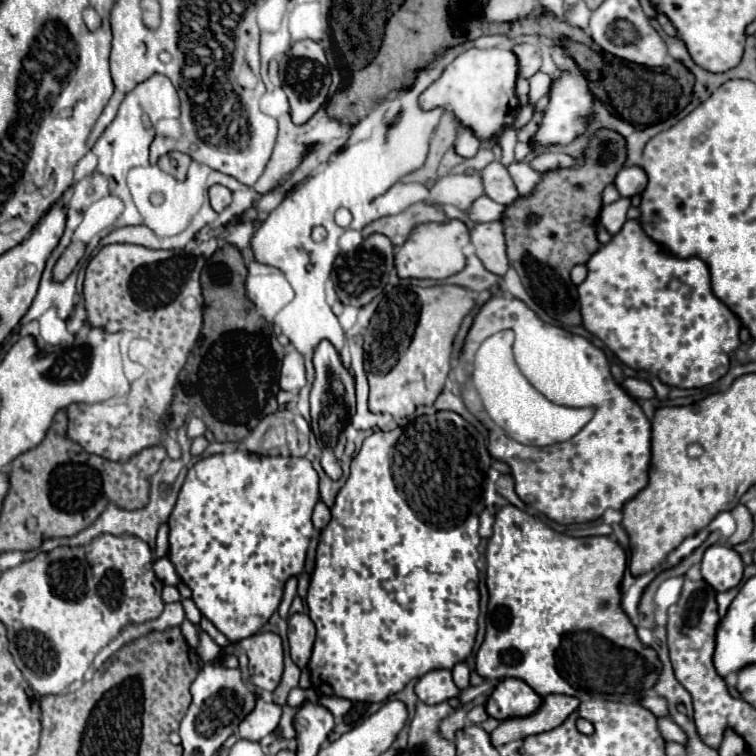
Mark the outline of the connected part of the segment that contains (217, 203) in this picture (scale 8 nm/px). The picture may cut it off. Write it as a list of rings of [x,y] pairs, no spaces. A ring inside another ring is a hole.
[[[213,185],[209,189],[209,201],[211,201],[211,209],[215,213],[221,213],[231,203],[231,191],[223,185]]]

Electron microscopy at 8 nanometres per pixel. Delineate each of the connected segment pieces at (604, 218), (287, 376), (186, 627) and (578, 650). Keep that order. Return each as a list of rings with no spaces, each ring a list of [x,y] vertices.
[[[621,197],[619,201],[611,203],[611,205],[605,205],[603,211],[601,211],[601,217],[599,217],[599,223],[605,227],[605,231],[609,235],[617,235],[621,231],[621,227],[625,225],[625,215],[627,215],[627,209],[629,209],[629,199]]]
[[[297,349],[287,351],[285,359],[283,359],[283,367],[281,367],[281,379],[279,385],[285,391],[299,391],[307,381],[307,373],[305,373],[305,359]]]
[[[183,621],[181,623],[181,629],[183,629],[183,635],[185,635],[185,639],[187,639],[187,643],[193,647],[193,649],[197,649],[199,647],[199,629],[197,629],[197,625],[193,625],[191,621]]]
[[[505,505],[497,515],[493,523],[493,535],[487,543],[487,591],[489,591],[489,605],[487,605],[487,633],[485,641],[481,643],[481,649],[475,655],[475,671],[483,679],[505,679],[505,677],[515,677],[525,681],[539,697],[551,695],[551,693],[561,693],[561,695],[571,695],[571,697],[591,697],[591,699],[609,699],[609,701],[621,701],[621,703],[641,703],[643,695],[651,691],[653,679],[657,679],[663,663],[653,647],[645,647],[637,635],[635,625],[627,617],[627,613],[621,607],[621,581],[627,569],[627,557],[621,545],[617,545],[609,537],[583,537],[575,539],[563,533],[553,531],[547,527],[541,519],[535,515],[529,515],[527,511],[517,509],[515,505]]]

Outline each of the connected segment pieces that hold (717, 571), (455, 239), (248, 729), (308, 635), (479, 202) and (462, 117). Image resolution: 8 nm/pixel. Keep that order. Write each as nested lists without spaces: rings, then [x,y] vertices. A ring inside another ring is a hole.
[[[711,545],[703,555],[701,575],[715,591],[727,591],[741,583],[743,567],[745,565],[733,547]]]
[[[447,219],[443,223],[421,223],[413,227],[407,241],[395,253],[397,275],[417,277],[417,279],[447,279],[449,275],[459,273],[465,267],[463,249],[469,245],[469,229],[459,219]]]
[[[257,695],[253,711],[249,711],[239,723],[239,735],[247,741],[259,741],[269,735],[281,719],[281,705],[267,701],[263,695]]]
[[[295,613],[289,617],[289,649],[291,659],[299,669],[307,667],[315,641],[315,625],[307,613]]]
[[[481,195],[479,199],[473,201],[473,205],[469,207],[467,215],[469,215],[471,221],[483,223],[483,221],[495,221],[495,219],[499,219],[503,215],[503,209],[505,209],[505,205],[499,205],[493,199],[489,199],[487,195]]]
[[[491,47],[491,49],[469,49],[457,55],[445,71],[433,81],[421,95],[419,105],[425,111],[443,107],[451,111],[461,127],[467,127],[481,141],[501,135],[513,125],[519,111],[519,99],[515,93],[515,81],[519,77],[519,59],[511,49]]]

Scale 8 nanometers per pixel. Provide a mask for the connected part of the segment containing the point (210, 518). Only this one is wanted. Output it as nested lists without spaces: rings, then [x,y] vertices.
[[[235,449],[233,453],[215,453],[199,459],[189,469],[169,517],[169,561],[175,565],[181,581],[191,589],[201,615],[229,641],[241,641],[259,633],[277,611],[285,581],[303,571],[305,553],[315,535],[311,513],[317,501],[319,477],[311,463],[299,457],[263,457]]]

